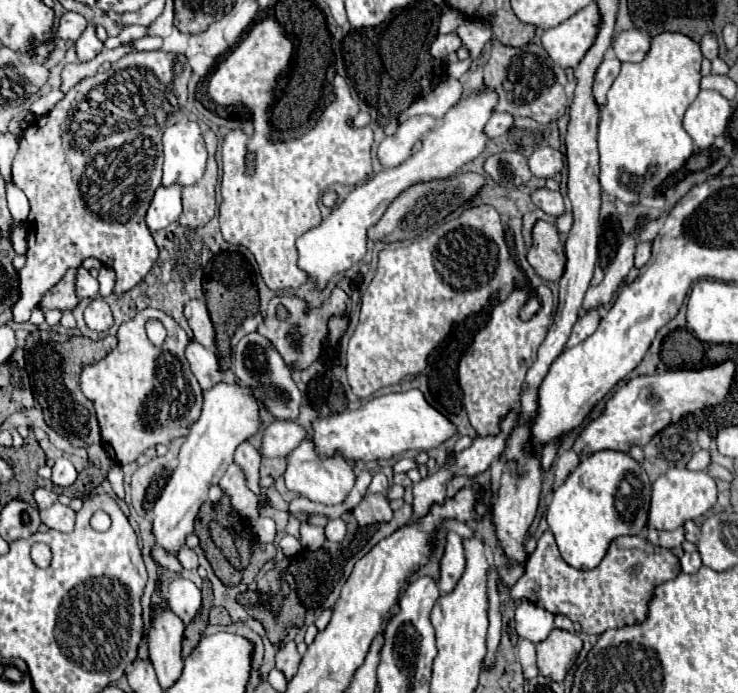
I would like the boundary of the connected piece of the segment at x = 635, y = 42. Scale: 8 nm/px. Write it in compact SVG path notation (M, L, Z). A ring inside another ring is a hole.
M638 29L622 31L612 41L612 51L620 61L640 63L650 51L650 37L640 33Z

